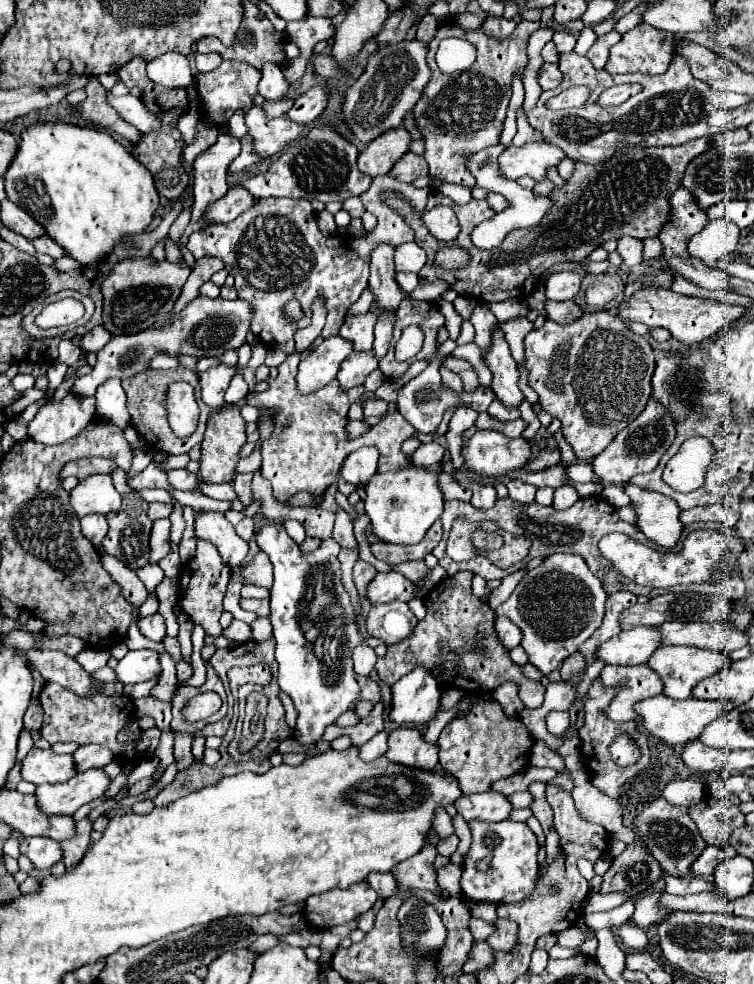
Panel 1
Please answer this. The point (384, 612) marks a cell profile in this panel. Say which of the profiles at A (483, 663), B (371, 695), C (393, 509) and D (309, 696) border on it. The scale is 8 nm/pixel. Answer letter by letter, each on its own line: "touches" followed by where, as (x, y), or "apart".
A: touches (405, 639)
B: apart
C: apart
D: touches (377, 638)

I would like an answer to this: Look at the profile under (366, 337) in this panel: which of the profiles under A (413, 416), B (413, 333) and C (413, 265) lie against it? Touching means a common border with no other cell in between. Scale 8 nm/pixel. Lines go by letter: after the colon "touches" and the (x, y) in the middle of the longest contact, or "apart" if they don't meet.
A: apart
B: apart
C: apart

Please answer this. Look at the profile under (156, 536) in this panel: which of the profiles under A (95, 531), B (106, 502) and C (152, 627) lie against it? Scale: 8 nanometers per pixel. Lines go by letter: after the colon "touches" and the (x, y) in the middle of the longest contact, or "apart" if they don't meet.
A: apart
B: apart
C: apart

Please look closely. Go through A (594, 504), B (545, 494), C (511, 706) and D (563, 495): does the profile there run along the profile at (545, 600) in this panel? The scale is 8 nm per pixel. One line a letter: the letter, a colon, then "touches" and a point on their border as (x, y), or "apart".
A: touches (585, 563)
B: apart
C: apart
D: apart

